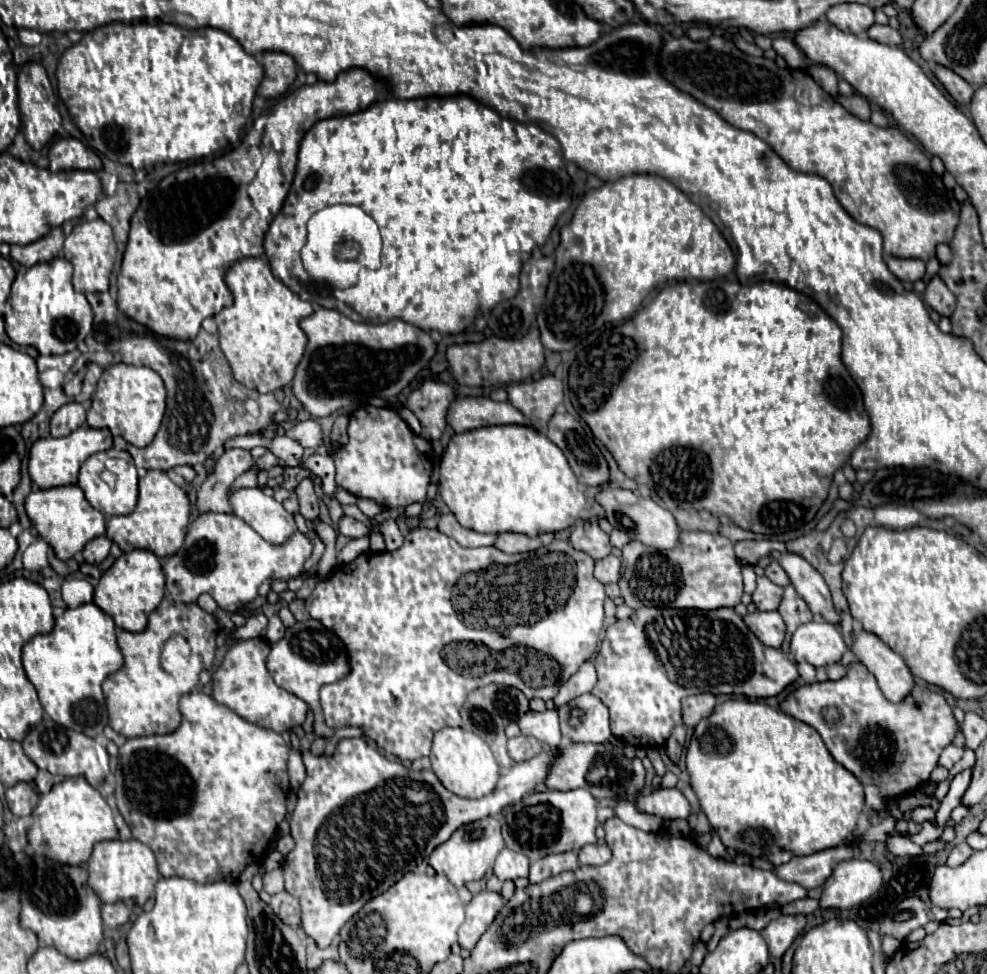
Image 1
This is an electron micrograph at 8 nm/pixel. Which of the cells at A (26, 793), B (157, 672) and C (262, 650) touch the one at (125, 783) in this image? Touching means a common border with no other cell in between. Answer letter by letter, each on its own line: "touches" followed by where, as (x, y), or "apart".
A: apart
B: touches (175, 728)
C: touches (243, 717)

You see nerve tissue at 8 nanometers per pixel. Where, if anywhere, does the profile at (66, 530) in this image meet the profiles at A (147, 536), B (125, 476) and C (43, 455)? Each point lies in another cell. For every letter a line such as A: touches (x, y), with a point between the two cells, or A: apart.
A: touches (105, 525)
B: touches (89, 501)
C: touches (55, 486)

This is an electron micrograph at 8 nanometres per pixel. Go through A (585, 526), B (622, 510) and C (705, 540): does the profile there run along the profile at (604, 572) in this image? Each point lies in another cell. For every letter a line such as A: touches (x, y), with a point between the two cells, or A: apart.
A: touches (604, 557)
B: apart
C: touches (620, 568)

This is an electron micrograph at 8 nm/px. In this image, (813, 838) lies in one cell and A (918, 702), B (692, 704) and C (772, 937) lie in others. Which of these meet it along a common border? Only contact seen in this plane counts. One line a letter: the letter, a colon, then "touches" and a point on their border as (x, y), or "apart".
A: touches (824, 744)
B: touches (704, 717)
C: apart

